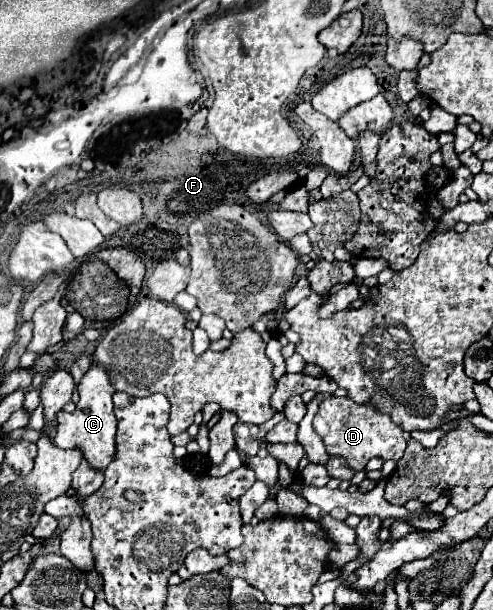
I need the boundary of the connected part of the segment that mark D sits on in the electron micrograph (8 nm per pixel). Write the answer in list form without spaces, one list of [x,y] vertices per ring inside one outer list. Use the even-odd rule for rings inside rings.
[[[327,398],[327,400],[323,400],[323,402],[319,404],[319,412],[317,412],[315,420],[313,420],[313,428],[315,428],[315,432],[321,436],[321,440],[323,440],[323,444],[325,444],[325,450],[327,450],[329,454],[347,458],[347,464],[349,464],[355,472],[357,472],[357,470],[363,470],[365,464],[367,464],[373,456],[379,456],[379,458],[383,458],[383,460],[399,460],[399,458],[403,456],[403,452],[405,452],[405,446],[407,446],[407,442],[405,442],[405,438],[403,438],[401,426],[393,424],[387,414],[377,412],[377,410],[375,410],[373,406],[369,406],[369,404],[361,404],[361,406],[359,406],[359,404],[355,404],[351,398]]]

